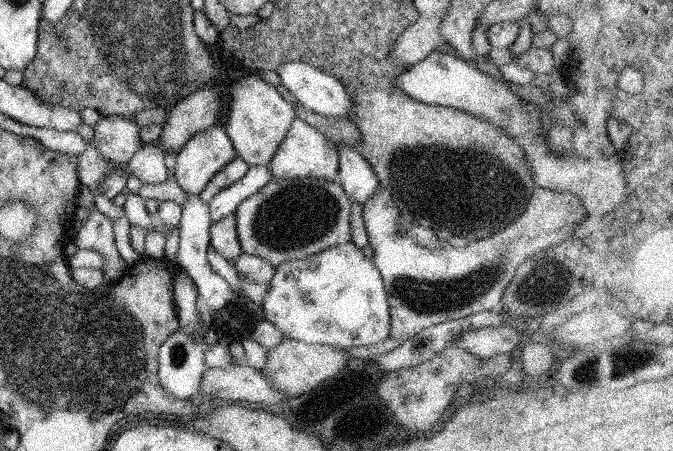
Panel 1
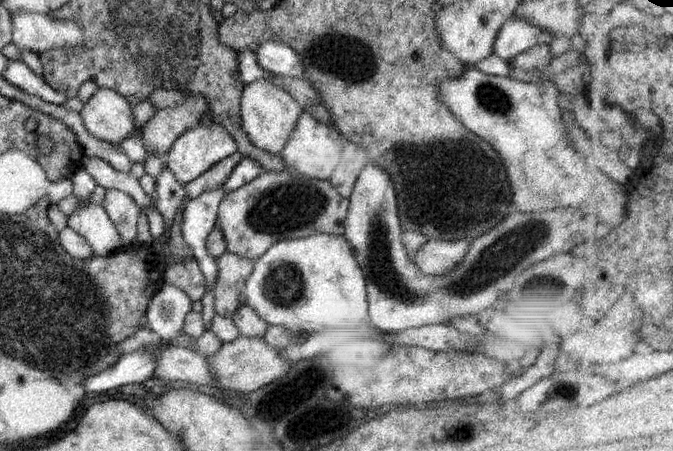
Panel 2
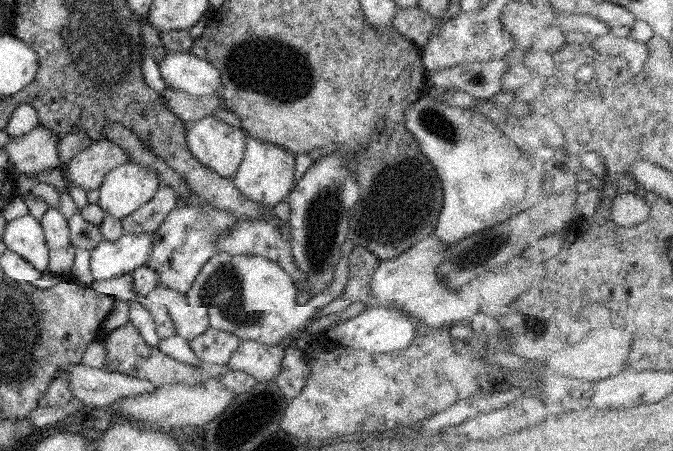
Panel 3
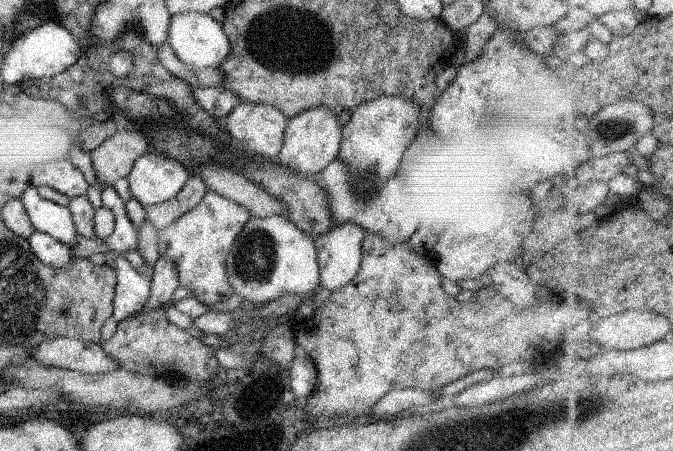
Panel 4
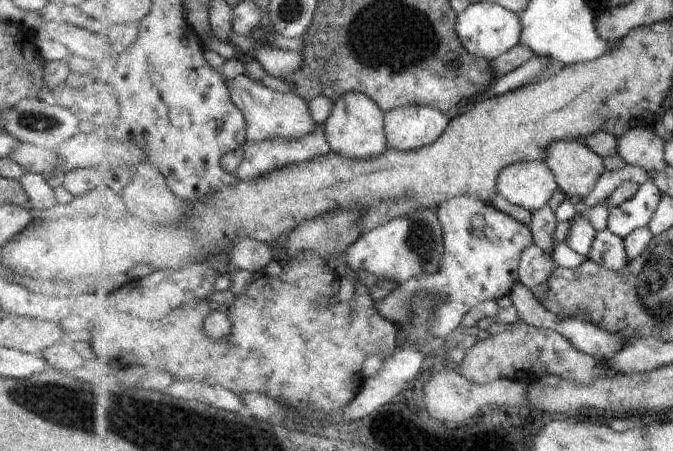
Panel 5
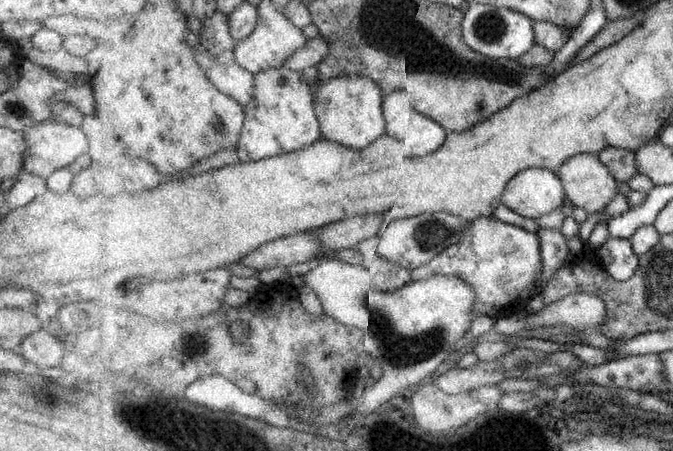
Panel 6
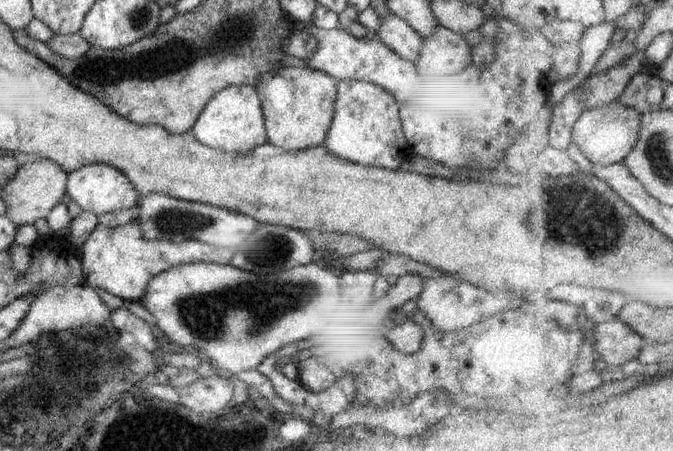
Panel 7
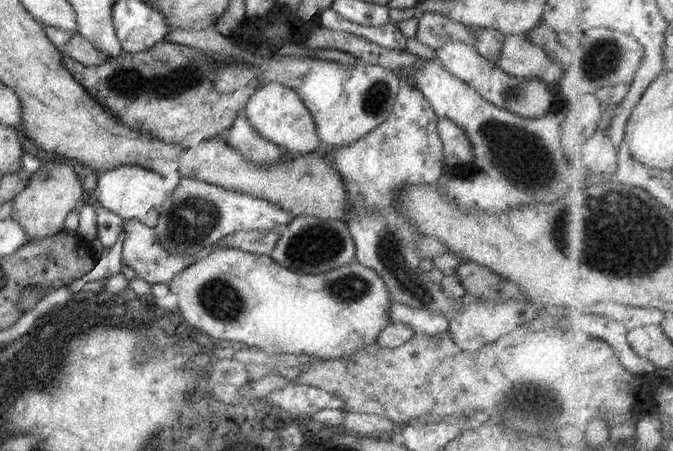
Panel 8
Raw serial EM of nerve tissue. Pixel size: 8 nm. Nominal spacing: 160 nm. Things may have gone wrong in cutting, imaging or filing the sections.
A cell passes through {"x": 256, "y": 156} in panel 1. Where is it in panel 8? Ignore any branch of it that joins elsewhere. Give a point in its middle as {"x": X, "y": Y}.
{"x": 274, "y": 110}

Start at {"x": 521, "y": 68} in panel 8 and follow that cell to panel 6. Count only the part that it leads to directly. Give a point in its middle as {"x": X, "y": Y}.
{"x": 215, "y": 54}

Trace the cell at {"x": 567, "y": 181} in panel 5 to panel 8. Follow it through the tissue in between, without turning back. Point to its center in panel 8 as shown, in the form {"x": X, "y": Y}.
{"x": 40, "y": 209}

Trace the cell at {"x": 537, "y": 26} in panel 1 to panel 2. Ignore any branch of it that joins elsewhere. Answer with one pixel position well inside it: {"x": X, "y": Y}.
{"x": 559, "y": 15}

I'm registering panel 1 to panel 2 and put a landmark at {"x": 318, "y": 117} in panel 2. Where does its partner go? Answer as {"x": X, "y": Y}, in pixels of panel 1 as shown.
{"x": 315, "y": 128}

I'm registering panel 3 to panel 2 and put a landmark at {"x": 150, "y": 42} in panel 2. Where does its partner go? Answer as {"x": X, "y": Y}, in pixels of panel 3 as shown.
{"x": 90, "y": 66}

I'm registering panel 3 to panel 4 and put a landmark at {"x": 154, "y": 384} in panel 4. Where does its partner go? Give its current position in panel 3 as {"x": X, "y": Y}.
{"x": 133, "y": 406}

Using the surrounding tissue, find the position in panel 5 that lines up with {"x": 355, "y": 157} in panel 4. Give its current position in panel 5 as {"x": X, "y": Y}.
{"x": 317, "y": 157}

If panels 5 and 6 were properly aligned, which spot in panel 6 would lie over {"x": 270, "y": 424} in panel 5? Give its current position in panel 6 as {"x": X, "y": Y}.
{"x": 272, "y": 416}

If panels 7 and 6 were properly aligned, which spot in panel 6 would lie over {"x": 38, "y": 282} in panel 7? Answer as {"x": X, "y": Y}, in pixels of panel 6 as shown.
{"x": 602, "y": 286}

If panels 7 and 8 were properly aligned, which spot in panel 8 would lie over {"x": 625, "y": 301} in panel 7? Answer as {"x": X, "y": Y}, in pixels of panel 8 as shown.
{"x": 659, "y": 310}

